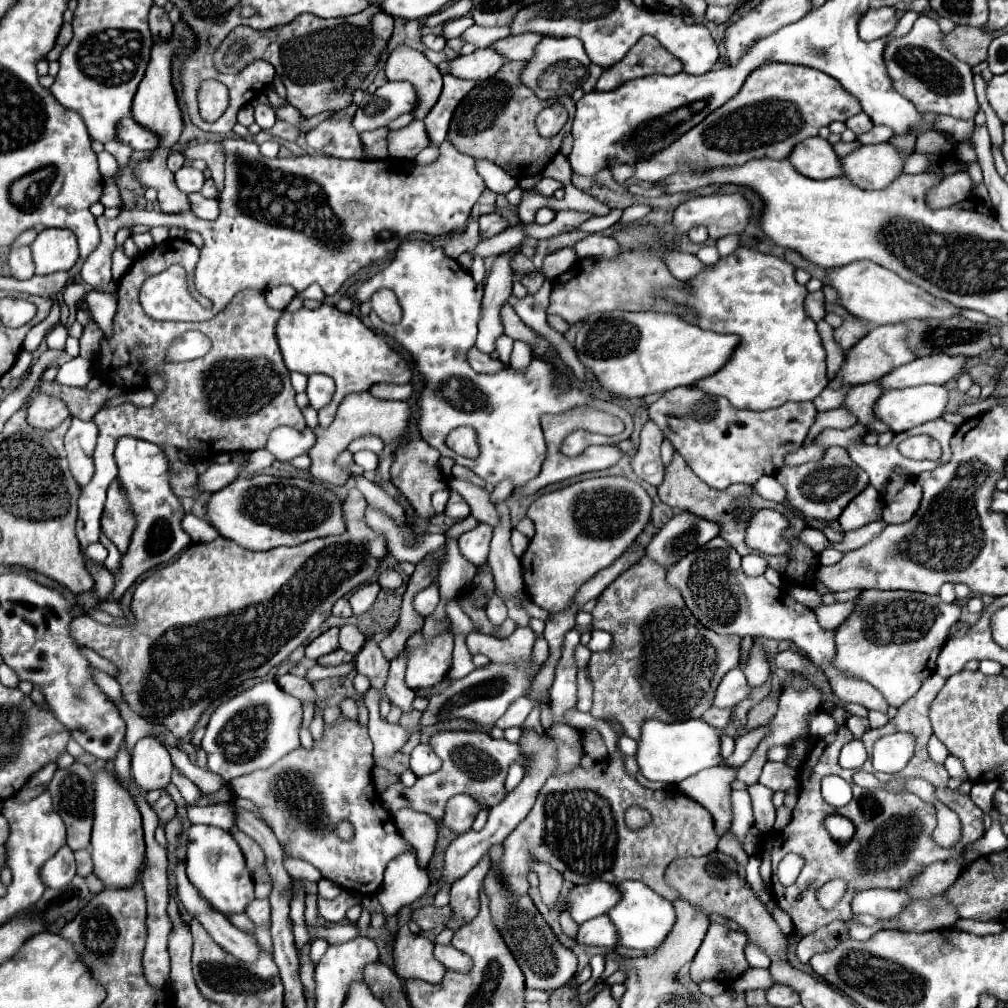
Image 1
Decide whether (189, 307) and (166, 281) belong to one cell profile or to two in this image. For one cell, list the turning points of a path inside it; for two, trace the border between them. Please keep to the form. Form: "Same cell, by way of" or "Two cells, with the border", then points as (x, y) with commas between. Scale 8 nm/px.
Same cell, by way of (189, 306)

